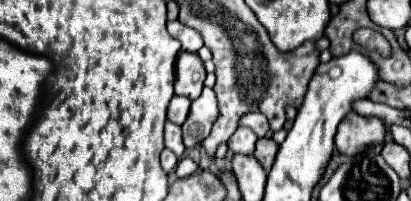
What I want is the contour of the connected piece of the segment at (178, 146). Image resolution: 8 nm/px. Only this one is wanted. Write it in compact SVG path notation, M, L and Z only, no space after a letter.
M167 120L164 126L164 144L169 150L173 150L179 158L181 154L185 152L185 146L183 146L183 140L181 140L181 126L173 124L173 122Z

